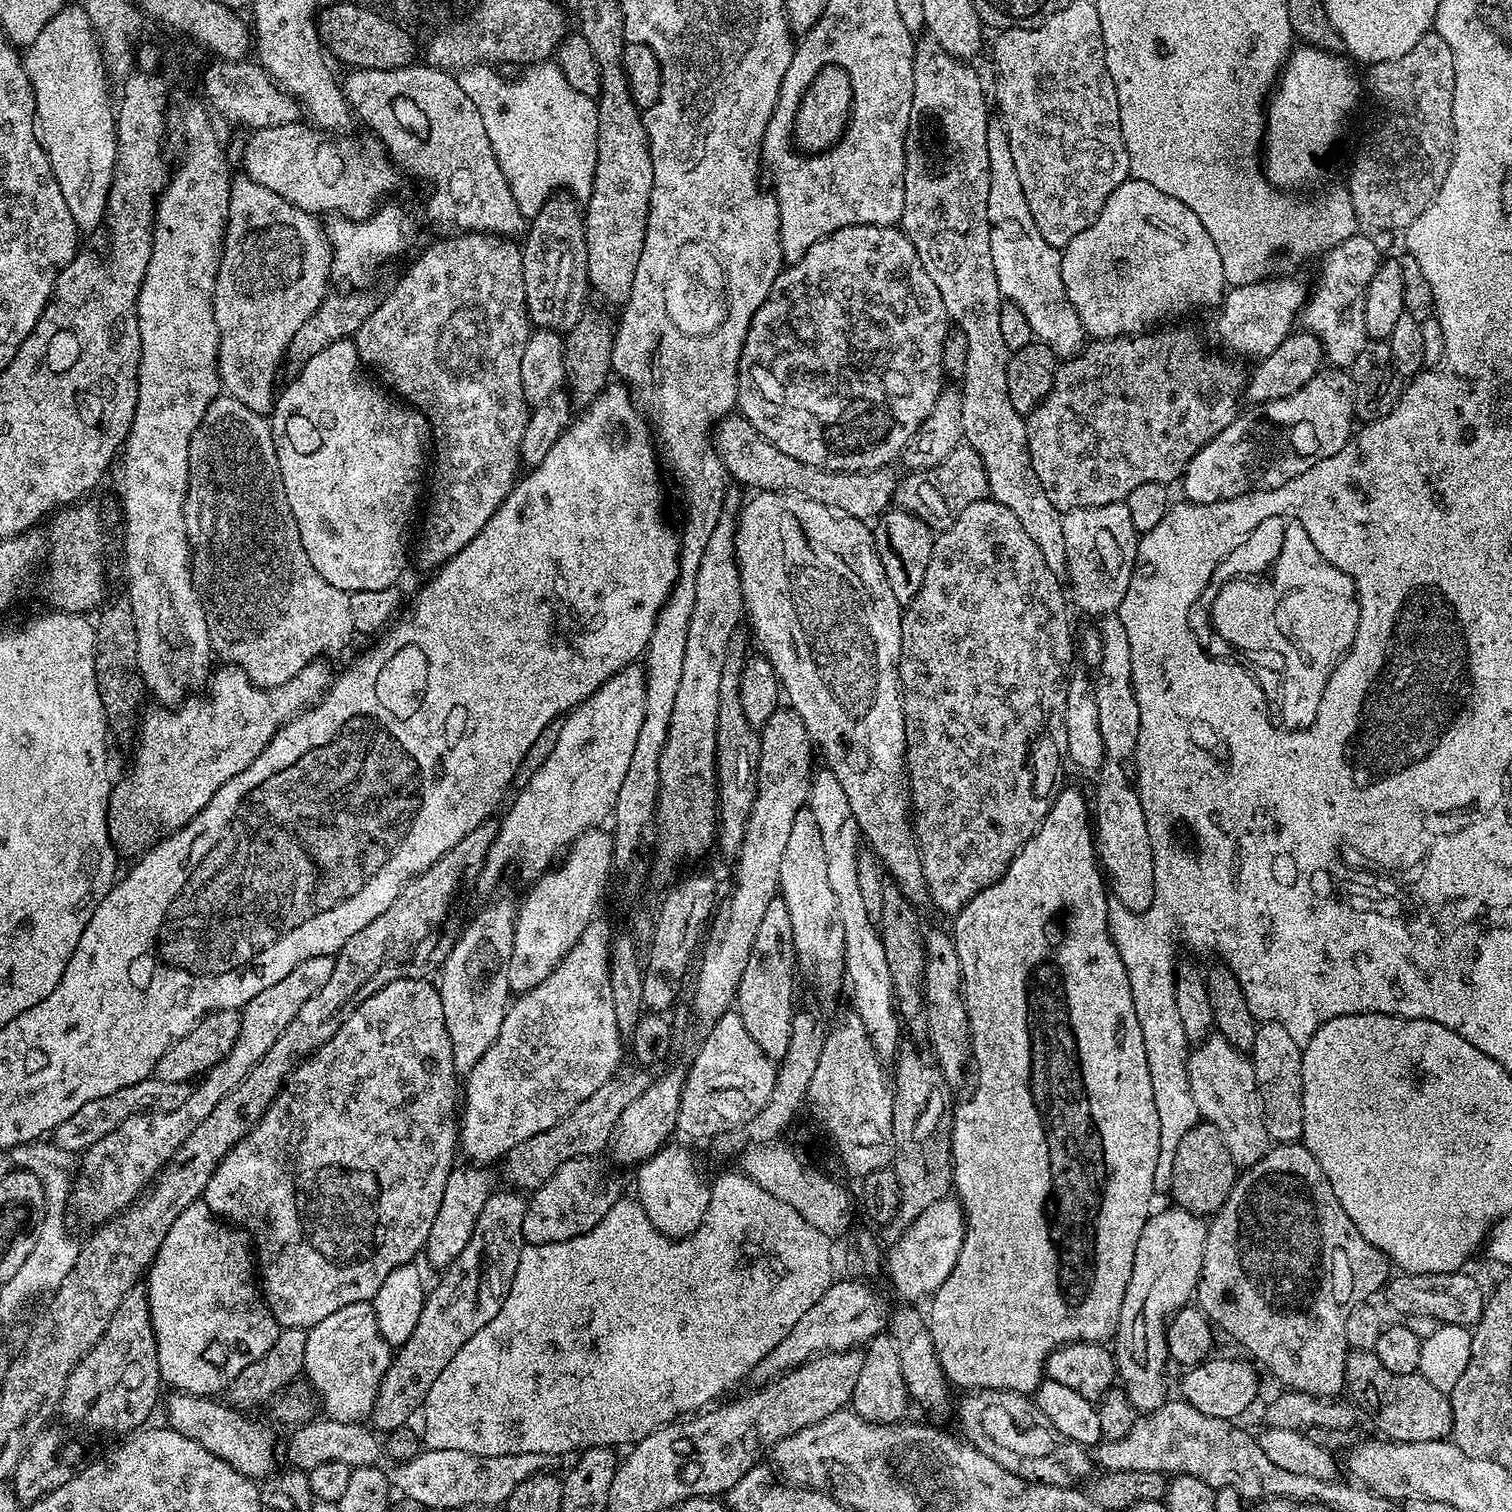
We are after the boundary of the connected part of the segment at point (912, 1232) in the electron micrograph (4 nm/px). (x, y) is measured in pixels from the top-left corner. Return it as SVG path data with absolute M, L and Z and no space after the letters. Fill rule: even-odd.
M951 1195L934 1202L934 1206L926 1206L926 1210L914 1218L910 1230L906 1230L900 1241L886 1252L886 1276L888 1272L893 1290L904 1299L901 1301L920 1302L916 1300L931 1297L942 1282L950 1278L950 1270L954 1270L954 1262L958 1262L962 1250L964 1230L964 1208Z

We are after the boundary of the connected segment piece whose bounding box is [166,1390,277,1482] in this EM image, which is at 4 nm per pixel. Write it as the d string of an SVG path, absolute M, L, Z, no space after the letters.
M179 1390L171 1393L168 1400L167 1427L174 1429L182 1438L190 1438L190 1442L198 1442L210 1454L222 1458L234 1470L238 1470L253 1482L263 1481L277 1471L276 1468L276 1436L264 1424L255 1424L252 1420L244 1420L243 1411L221 1402L211 1396L195 1396Z

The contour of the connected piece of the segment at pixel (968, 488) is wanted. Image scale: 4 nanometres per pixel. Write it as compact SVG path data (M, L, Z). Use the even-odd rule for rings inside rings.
M959 446L936 467L913 471L908 477L899 481L895 499L900 500L899 507L916 516L933 530L950 527L959 518L962 510L974 502L985 499L989 495L988 475L980 455L972 448Z

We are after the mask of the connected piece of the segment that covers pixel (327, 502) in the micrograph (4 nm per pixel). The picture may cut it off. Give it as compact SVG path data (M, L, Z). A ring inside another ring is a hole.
M348 338L338 340L330 346L326 346L321 353L315 354L309 361L306 361L300 368L298 375L292 378L292 381L285 388L283 385L282 391L277 395L275 405L270 413L274 450L278 458L282 486L286 490L286 502L290 502L294 522L298 522L298 534L302 538L302 546L306 546L306 554L310 558L314 570L318 570L318 574L322 574L322 578L326 578L326 582L330 582L330 586L338 586L338 590L349 594L386 590L393 587L397 583L395 580L403 574L404 563L407 560L409 563L410 560L408 527L412 524L412 515L415 512L417 515L418 505L422 500L422 489L426 484L426 465L430 460L430 425L428 420L417 408L409 407L404 402L397 402L391 395L388 395L389 397L383 396L368 381L367 375L369 376L369 373L362 367L362 361L355 343Z

